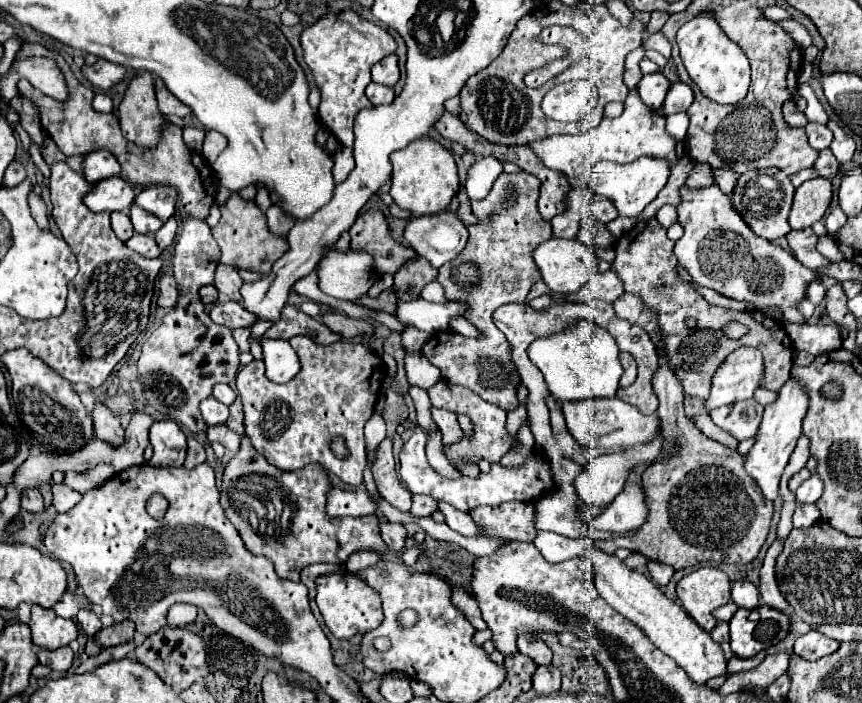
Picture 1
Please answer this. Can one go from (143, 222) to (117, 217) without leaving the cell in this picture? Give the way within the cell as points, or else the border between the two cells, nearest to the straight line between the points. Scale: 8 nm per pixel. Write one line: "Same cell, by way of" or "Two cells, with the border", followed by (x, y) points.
Two cells, with the border (129, 211), (130, 220), (132, 221), (135, 233)

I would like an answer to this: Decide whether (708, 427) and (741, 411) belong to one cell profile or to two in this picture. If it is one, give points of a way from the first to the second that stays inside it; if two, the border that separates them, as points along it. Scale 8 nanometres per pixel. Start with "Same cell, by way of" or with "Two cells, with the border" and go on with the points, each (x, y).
Two cells, with the border (709, 412), (712, 422), (718, 428), (722, 428), (722, 430), (725, 430), (740, 441)

